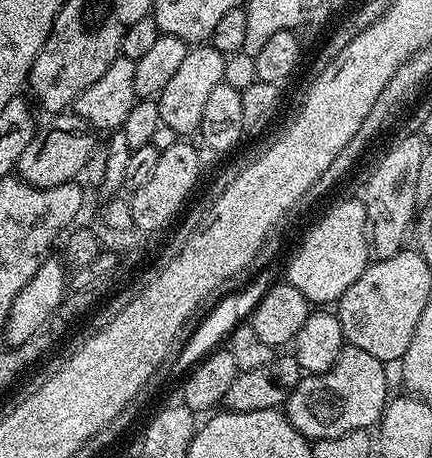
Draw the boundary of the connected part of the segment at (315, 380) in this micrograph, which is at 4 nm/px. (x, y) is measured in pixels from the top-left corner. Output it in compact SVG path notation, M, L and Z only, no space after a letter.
M345 347L330 370L301 375L300 381L292 387L292 393L284 401L282 411L294 430L301 432L309 442L338 438L354 430L375 429L390 399L384 368L385 361L374 358L374 354Z

